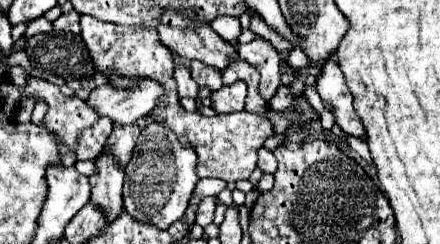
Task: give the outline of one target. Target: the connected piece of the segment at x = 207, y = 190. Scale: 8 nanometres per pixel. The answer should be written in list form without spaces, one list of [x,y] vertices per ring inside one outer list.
[[[203,178],[197,183],[189,206],[184,214],[184,221],[188,225],[195,223],[196,211],[199,203],[210,196],[217,196],[227,186],[226,182],[216,178]]]

